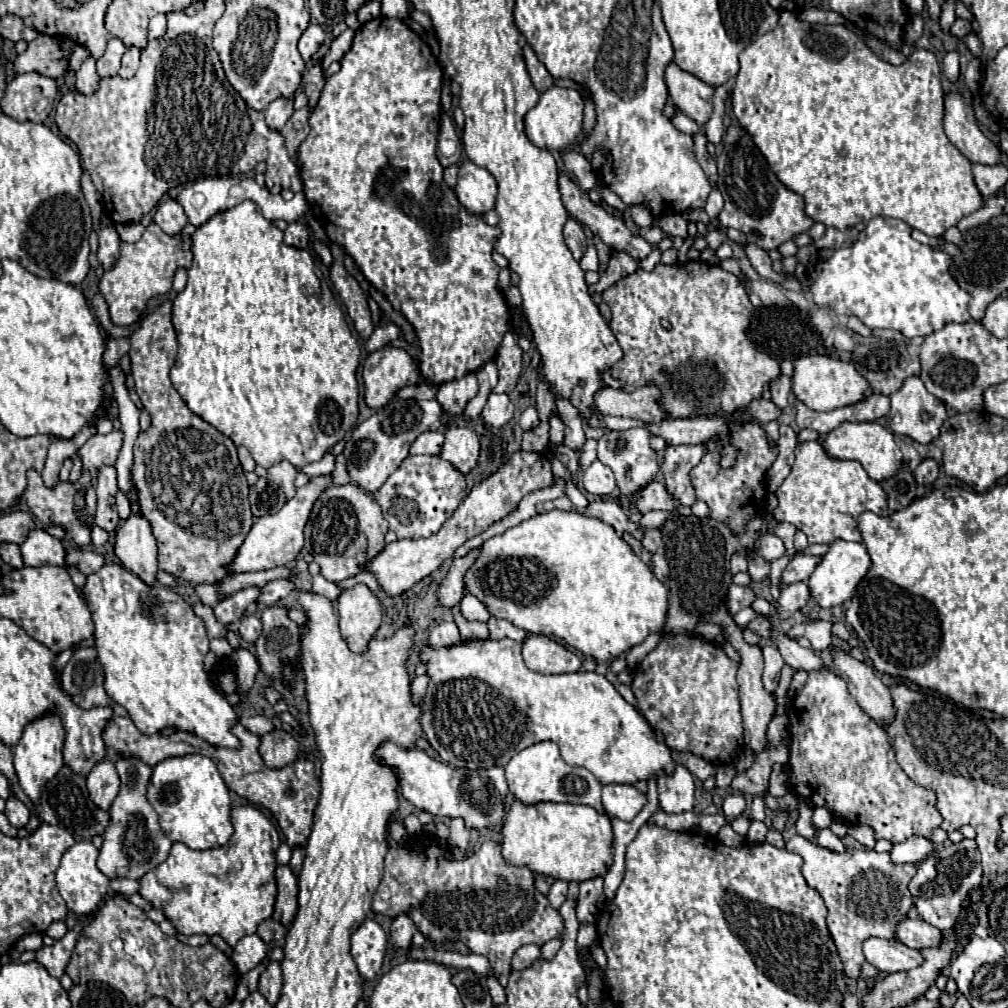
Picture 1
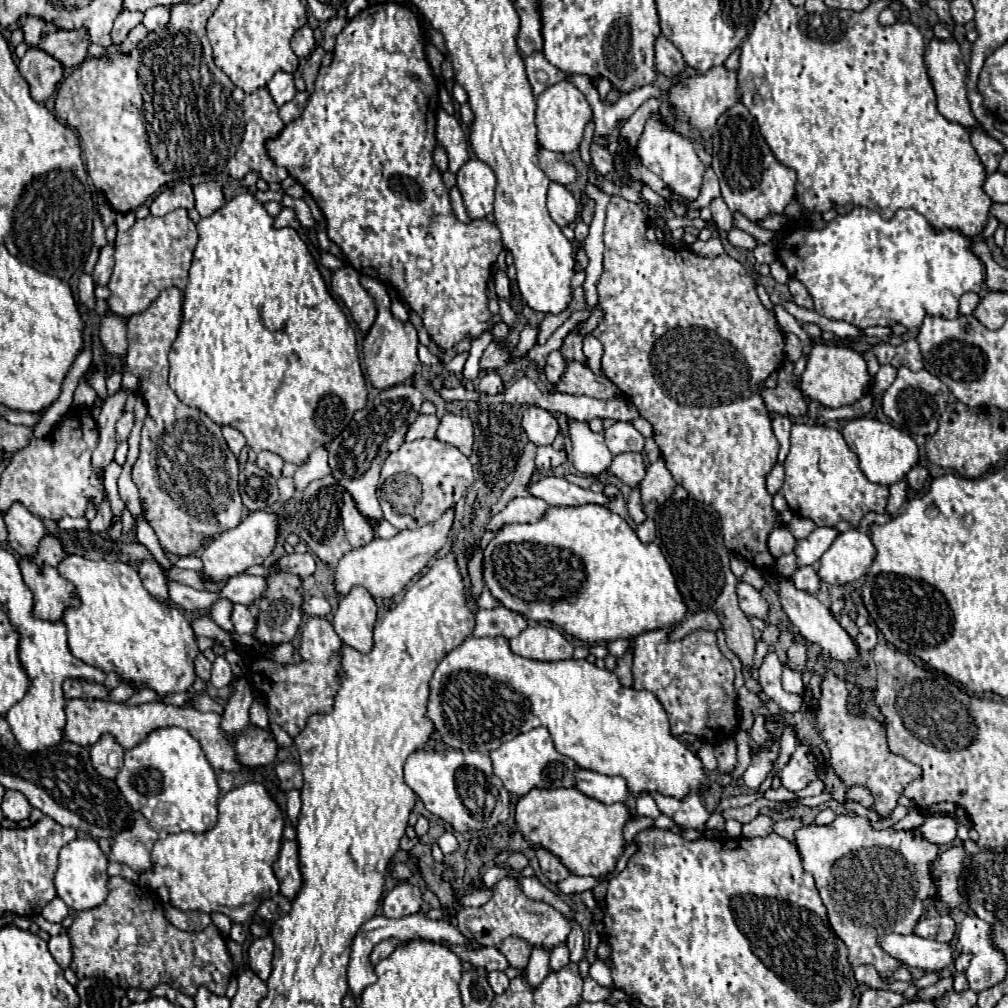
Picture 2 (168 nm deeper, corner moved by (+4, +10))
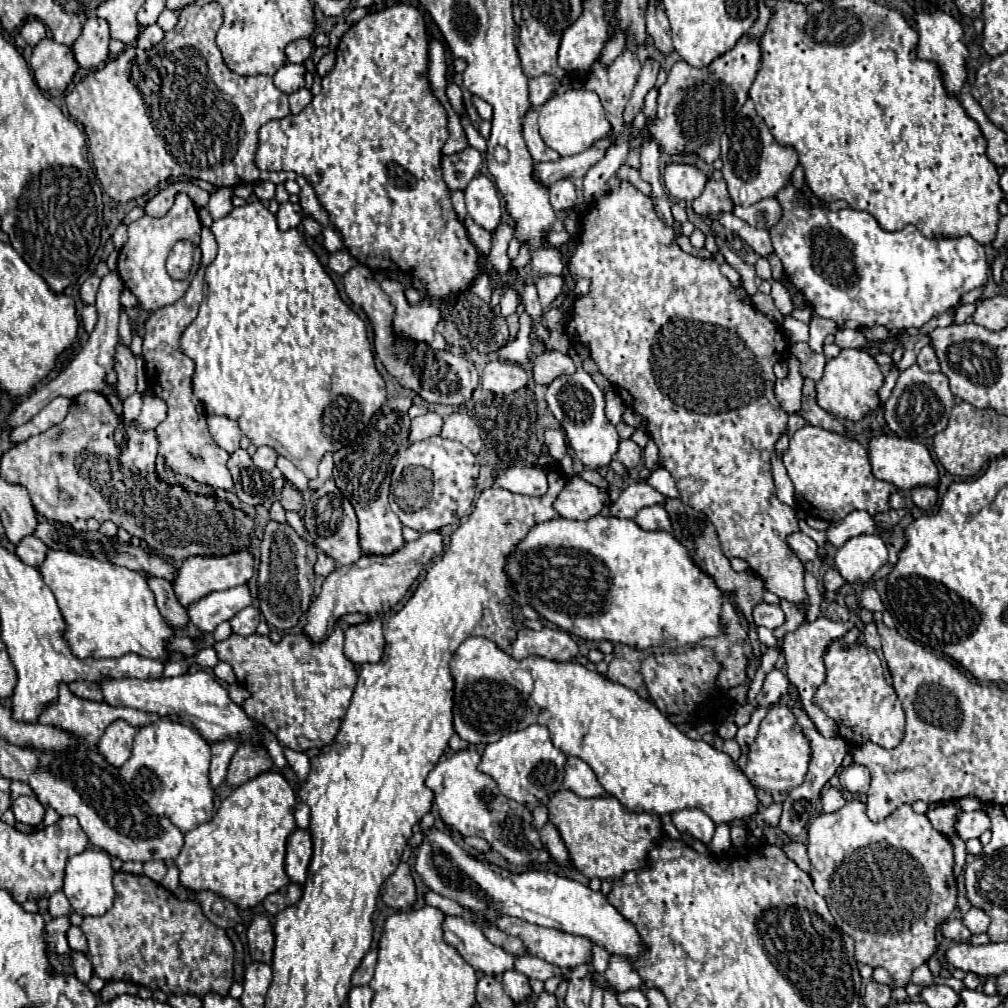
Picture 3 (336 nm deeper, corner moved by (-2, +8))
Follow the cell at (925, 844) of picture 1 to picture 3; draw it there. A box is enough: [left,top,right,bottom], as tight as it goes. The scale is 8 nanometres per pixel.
[957,810,991,840]

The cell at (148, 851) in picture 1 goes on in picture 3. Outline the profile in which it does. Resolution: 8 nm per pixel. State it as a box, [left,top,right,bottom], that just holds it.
[143,862,167,882]

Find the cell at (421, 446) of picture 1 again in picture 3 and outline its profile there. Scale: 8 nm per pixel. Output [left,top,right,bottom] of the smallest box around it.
[409,412,443,442]

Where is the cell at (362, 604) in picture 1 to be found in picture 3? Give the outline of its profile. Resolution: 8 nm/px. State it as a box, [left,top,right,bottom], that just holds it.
[345,618,383,666]

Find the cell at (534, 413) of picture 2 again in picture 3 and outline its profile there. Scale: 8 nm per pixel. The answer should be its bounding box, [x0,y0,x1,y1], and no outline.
[545,428,567,460]

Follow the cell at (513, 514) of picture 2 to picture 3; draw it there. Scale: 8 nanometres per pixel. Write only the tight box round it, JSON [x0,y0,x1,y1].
[555,476,609,520]

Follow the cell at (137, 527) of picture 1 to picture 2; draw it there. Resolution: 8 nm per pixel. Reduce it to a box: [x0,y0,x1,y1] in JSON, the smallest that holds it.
[137,558,169,602]

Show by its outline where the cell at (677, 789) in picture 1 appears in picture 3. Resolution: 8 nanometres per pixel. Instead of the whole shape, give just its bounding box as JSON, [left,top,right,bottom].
[671,808,715,846]

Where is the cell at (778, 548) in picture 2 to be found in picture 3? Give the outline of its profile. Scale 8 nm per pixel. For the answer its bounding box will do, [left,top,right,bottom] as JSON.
[787,532,819,562]

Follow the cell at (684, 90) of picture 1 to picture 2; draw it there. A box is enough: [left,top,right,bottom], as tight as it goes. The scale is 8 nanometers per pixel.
[655,36,685,76]

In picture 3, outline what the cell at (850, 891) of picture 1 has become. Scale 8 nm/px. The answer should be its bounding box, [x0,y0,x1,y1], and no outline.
[809,800,957,986]

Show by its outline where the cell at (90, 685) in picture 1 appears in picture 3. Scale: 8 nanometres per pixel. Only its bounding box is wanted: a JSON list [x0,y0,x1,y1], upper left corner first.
[69,682,103,702]

